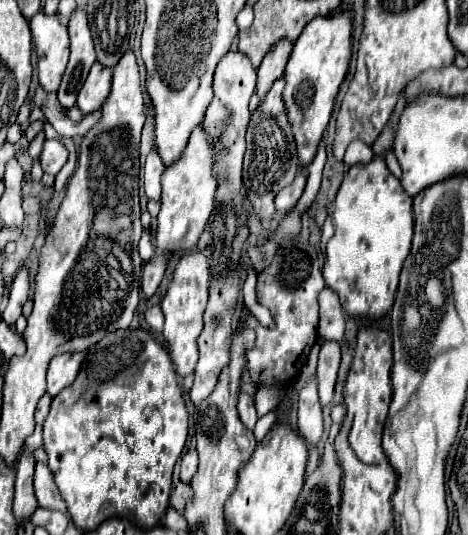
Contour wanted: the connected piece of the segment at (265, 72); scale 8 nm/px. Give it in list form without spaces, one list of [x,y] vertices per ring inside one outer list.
[[[280,40],[278,44],[274,44],[274,48],[270,48],[268,56],[262,60],[262,64],[258,66],[258,84],[256,84],[256,92],[260,98],[266,96],[266,92],[270,90],[270,86],[274,84],[276,78],[280,78],[284,74],[286,62],[290,58],[292,52],[292,44],[290,40]]]

